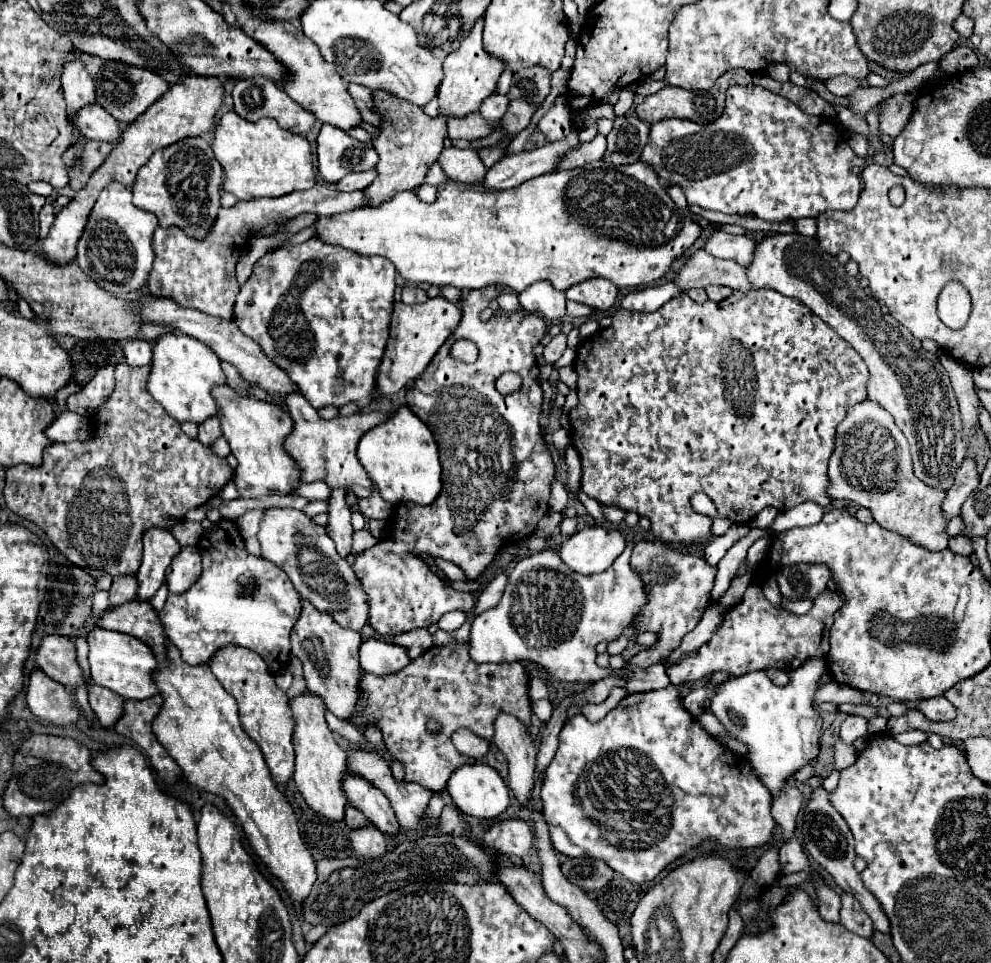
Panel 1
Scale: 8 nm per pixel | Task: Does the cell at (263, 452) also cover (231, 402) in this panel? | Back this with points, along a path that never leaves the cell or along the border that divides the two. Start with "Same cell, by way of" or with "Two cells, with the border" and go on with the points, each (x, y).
Same cell, by way of (250, 426)

